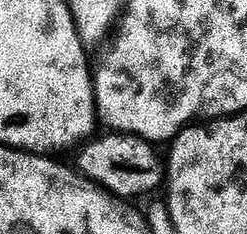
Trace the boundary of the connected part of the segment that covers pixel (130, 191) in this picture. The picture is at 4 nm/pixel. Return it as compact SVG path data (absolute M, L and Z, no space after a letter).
M115 131L107 135L109 137L97 136L89 140L79 150L81 153L78 169L89 181L95 181L100 188L108 190L109 193L121 199L144 197L147 193L154 192L159 185L161 188L165 184L166 161L162 153L160 157L159 151L156 150L159 148L153 142Z

